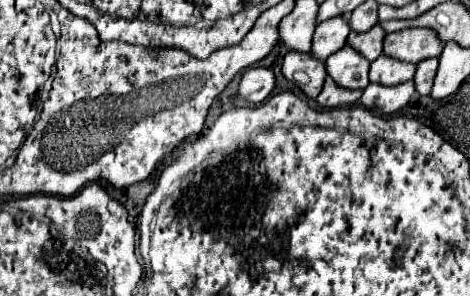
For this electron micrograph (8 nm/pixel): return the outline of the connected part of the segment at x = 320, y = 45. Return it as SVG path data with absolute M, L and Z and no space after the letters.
M345 16L323 20L321 24L317 24L317 30L313 34L311 54L319 60L327 60L333 52L345 46L349 32L351 32L351 26Z

